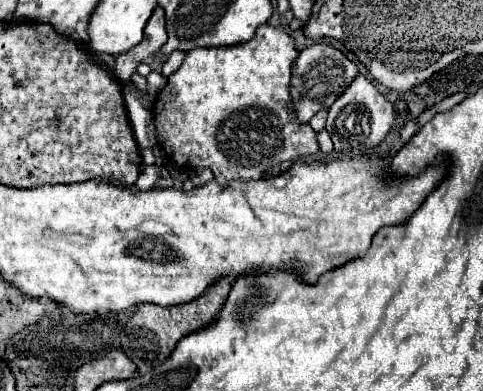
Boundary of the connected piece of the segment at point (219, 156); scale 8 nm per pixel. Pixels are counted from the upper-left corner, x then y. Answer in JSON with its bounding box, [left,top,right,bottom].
[154,25,320,183]

